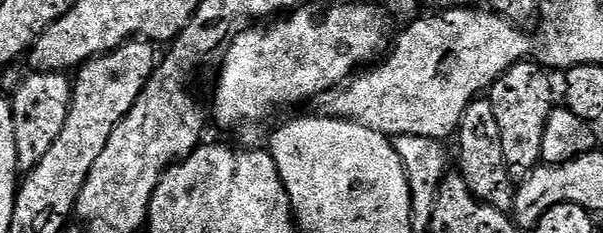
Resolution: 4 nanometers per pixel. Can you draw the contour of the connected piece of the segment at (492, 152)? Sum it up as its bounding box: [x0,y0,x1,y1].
[457,97,516,213]

